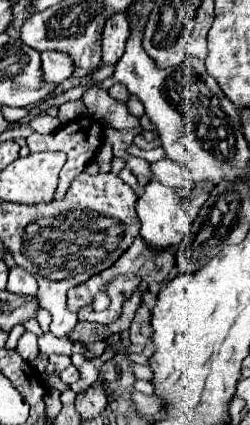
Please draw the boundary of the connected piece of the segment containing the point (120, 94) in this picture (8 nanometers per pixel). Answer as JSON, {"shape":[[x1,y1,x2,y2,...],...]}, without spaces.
{"shape":[[116,82,108,92,110,92,110,96,112,96,114,100,118,100,118,102,122,102,122,104,128,104,128,100,130,100,130,92,128,92,128,88,122,86,120,82]]}

